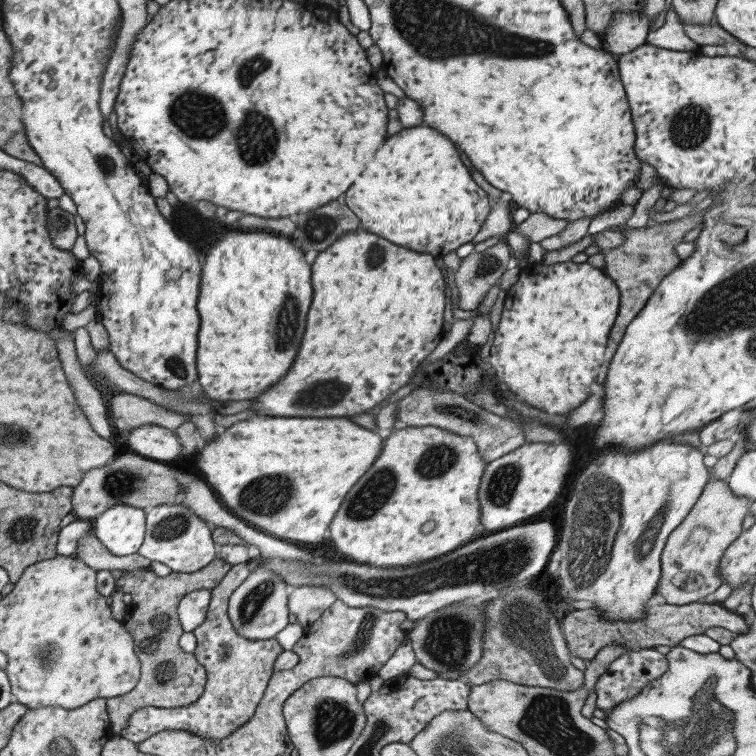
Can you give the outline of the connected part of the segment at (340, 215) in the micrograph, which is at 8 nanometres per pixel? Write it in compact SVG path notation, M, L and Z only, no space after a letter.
M330 202L318 210L298 216L296 220L297 227L302 230L300 242L305 253L308 250L326 250L330 244L338 240L338 236L342 236L348 230L354 230L360 224L356 214L340 202Z

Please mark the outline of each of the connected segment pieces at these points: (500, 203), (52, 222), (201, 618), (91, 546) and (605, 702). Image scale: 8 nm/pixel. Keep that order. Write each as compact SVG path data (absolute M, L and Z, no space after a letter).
M498 199L491 205L488 218L471 242L477 244L488 238L504 238L512 230L514 230L514 224L510 215L510 201Z
M60 207L49 209L47 227L53 245L62 250L71 250L75 240L79 237L73 214Z
M208 589L195 590L181 598L177 613L184 632L193 632L205 621L210 601L211 591Z
M94 534L84 535L80 540L78 551L74 555L76 558L84 561L95 571L99 570L121 570L121 571L139 571L149 568L151 560L144 558L141 554L134 553L128 556L114 556L104 544L100 543L98 537Z
M655 648L627 650L622 656L613 660L607 671L598 679L595 686L597 708L609 712L621 702L636 696L641 690L644 692L649 683L660 678L667 668L667 658L659 651L656 651Z

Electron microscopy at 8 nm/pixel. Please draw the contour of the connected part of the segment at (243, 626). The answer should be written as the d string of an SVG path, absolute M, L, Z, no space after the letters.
M264 566L250 571L248 578L230 595L228 616L240 636L250 640L268 640L288 626L290 588L287 582Z

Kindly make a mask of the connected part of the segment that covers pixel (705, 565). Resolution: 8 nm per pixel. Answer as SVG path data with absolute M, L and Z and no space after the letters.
M710 479L686 518L666 539L656 593L662 594L668 604L680 606L712 594L723 584L719 562L742 532L742 522L748 513L748 497L735 495L726 481Z

